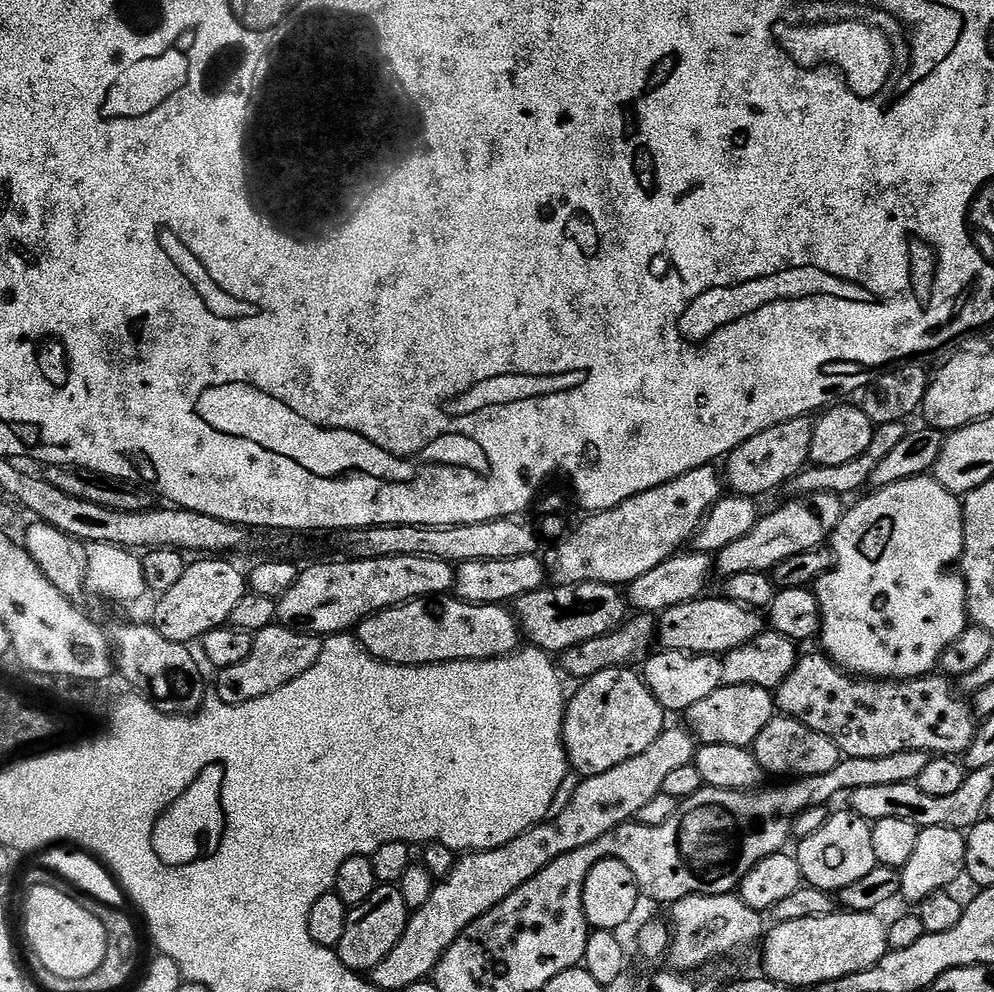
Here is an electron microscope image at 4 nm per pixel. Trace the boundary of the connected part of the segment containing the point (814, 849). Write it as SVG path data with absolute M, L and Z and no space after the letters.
M851 810L843 811L833 811L822 830L814 830L814 834L799 841L800 849L794 852L797 864L801 868L803 883L833 894L850 886L850 882L858 882L878 866L874 858L872 824Z

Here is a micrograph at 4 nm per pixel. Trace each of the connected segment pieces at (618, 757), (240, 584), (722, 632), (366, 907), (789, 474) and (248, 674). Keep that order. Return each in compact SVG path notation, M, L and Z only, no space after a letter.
M631 667L602 670L602 674L594 674L583 681L576 693L571 693L564 709L564 749L573 773L587 778L597 776L606 770L614 770L622 762L642 754L664 732L666 713L664 708L650 694L643 675L639 671L631 672Z
M200 558L197 564L189 563L187 567L185 567L184 573L182 574L182 578L180 581L176 583L175 586L170 590L166 590L165 592L159 593L158 599L160 600L156 604L156 620L154 619L154 626L158 630L158 634L162 634L162 638L170 638L170 642L178 642L179 644L187 644L191 645L193 642L199 641L200 637L206 635L211 628L223 628L228 624L228 619L230 618L230 614L234 610L234 606L238 606L238 602L242 602L242 598L244 597L244 593L246 591L246 576L242 571L239 572L238 569L235 568L234 565L231 564L231 559L228 558Z
M701 598L667 608L658 616L658 644L669 652L690 652L701 656L715 656L738 650L758 634L766 631L766 620L757 609L745 608L732 600Z
M380 884L366 902L355 905L349 911L346 918L346 930L342 934L342 942L338 949L338 955L345 966L353 972L361 974L376 968L394 946L402 938L402 934L408 925L410 909L402 898L399 887L394 884Z
M799 416L796 420L787 420L778 426L774 426L770 430L762 430L762 434L754 434L754 438L750 438L746 442L742 442L728 453L726 463L728 463L728 476L726 472L726 484L728 484L733 493L737 496L751 496L753 498L761 498L767 492L775 490L779 484L795 481L796 476L809 463L810 460L810 442L812 441L813 421L808 416Z
M273 622L269 628L263 628L253 635L250 654L246 654L238 666L219 669L215 699L227 704L241 704L266 694L274 694L274 690L294 682L294 678L306 674L306 670L318 662L321 643L321 637L311 632L296 632L293 628L285 628L283 624Z

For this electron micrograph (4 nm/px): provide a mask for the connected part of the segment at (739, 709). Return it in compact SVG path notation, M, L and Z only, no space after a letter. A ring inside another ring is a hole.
M725 684L714 694L694 702L686 713L686 727L700 744L725 744L751 749L752 743L766 730L766 726L777 715L776 701L767 688L758 686L730 686Z

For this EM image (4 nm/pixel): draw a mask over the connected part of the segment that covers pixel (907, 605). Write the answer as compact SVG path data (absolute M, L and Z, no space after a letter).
M931 475L915 476L909 480L898 482L894 486L877 488L865 500L860 500L856 505L845 511L844 517L838 522L835 532L830 537L832 550L832 568L826 574L816 579L814 591L820 603L820 635L819 647L824 655L828 656L845 672L853 676L865 678L879 678L881 680L909 680L919 676L927 676L940 663L940 656L969 627L968 599L964 589L963 579L959 575L948 573L948 567L955 565L964 552L964 506L961 497L946 490Z

